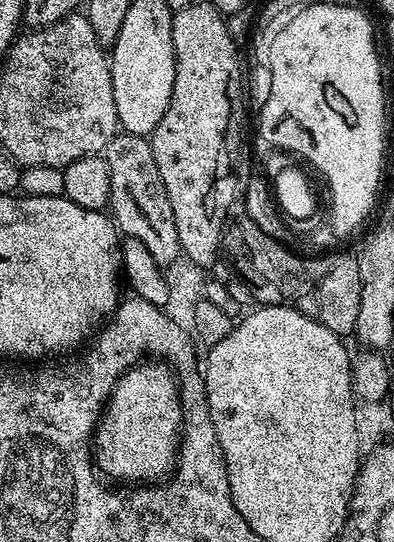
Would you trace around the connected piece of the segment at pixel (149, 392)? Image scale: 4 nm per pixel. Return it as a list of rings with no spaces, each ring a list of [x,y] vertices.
[[[144,361],[131,367],[117,379],[116,387],[112,390],[112,395],[96,423],[94,462],[99,474],[109,480],[117,479],[112,481],[120,485],[152,485],[157,481],[167,480],[176,470],[183,425],[184,411],[180,408],[180,385],[172,368],[163,361]]]

